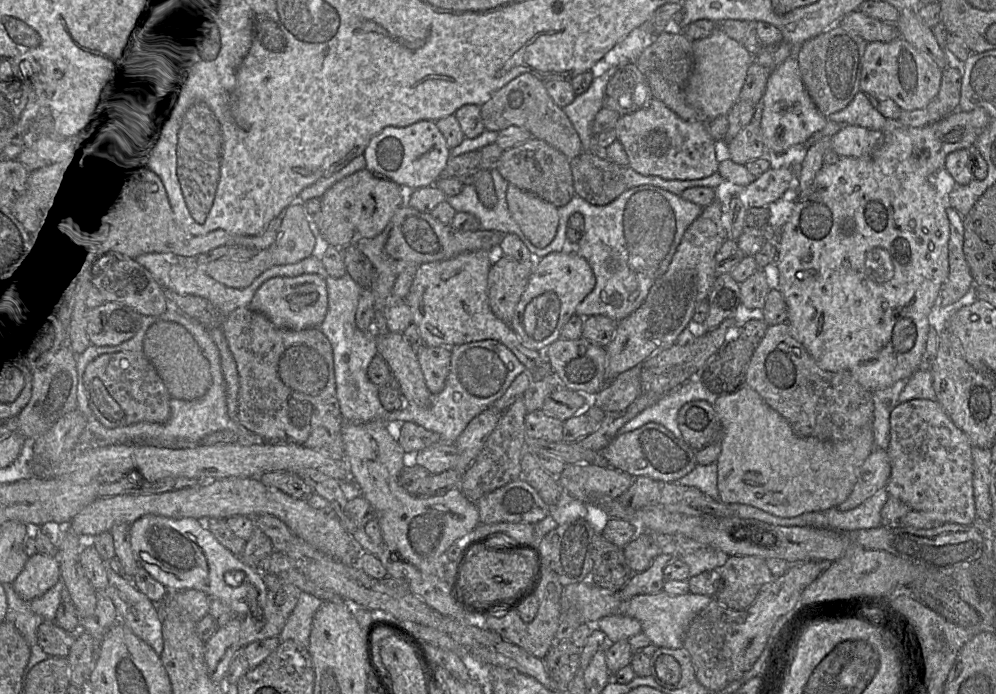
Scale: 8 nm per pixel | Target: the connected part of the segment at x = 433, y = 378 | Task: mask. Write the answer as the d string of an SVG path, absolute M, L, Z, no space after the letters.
M423 345L417 351L417 358L429 391L436 395L441 392L449 373L451 348Z

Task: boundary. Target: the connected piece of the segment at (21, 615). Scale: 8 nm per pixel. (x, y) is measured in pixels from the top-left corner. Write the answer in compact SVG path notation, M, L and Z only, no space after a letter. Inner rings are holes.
M3 584L7 597L7 612L5 621L11 622L22 634L30 647L31 655L24 670L25 677L30 670L40 663L43 650L37 642L37 629L44 622L43 618L35 614L30 603L20 598L13 589L12 584Z

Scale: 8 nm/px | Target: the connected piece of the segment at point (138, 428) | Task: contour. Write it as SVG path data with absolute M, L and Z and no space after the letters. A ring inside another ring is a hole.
M166 309L164 313L159 316L141 316L140 328L137 333L129 340L111 347L96 347L89 345L89 347L77 357L76 360L77 371L77 409L86 417L86 430L94 437L98 444L106 445L121 445L121 444L135 444L148 445L166 449L178 448L192 448L201 443L201 441L214 432L224 430L230 427L230 419L227 410L227 395L226 384L221 368L220 352L215 344L211 333L199 322L188 318L176 309ZM169 321L182 325L188 333L192 336L198 348L201 350L203 356L209 363L210 388L201 398L193 401L179 400L176 398L170 399L171 415L167 422L150 423L139 422L129 426L106 428L95 417L88 405L83 385L84 371L89 363L96 358L120 352L141 352L143 347L143 339L148 328L156 322Z

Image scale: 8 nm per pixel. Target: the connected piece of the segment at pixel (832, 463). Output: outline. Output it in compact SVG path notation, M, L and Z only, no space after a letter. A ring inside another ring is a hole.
M745 384L733 393L718 395L713 407L723 429L722 449L716 461L718 498L726 504L746 504L783 518L790 518L803 513L824 511L833 507L838 507L851 494L864 461L875 448L872 426L862 427L857 436L845 441L824 441L815 437L797 436L786 419L772 409L755 390Z

